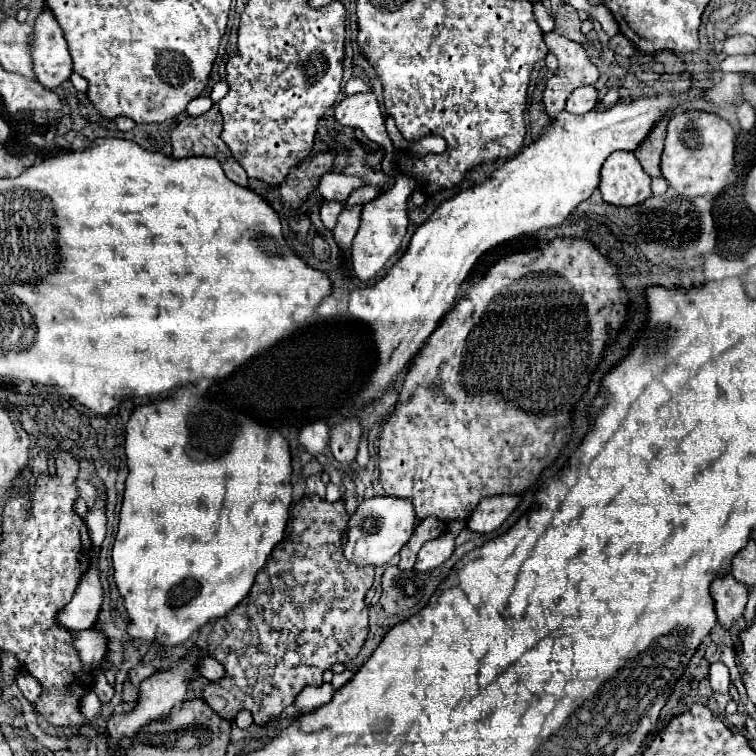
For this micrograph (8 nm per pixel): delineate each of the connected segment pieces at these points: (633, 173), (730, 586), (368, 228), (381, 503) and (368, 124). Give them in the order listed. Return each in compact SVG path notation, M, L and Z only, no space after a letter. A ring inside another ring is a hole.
M619 150L605 160L599 190L609 204L633 206L651 196L651 178L645 174L633 152Z
M727 574L713 582L713 600L717 602L719 624L725 628L733 628L745 614L747 588L743 584L737 584L737 580Z
M398 176L397 184L377 196L375 200L371 200L369 204L363 206L361 210L361 224L357 230L357 236L353 238L353 246L351 246L351 260L353 260L353 270L359 276L359 280L369 280L373 278L383 266L385 262L397 252L405 232L407 232L407 198L415 190L415 180L410 176Z
M373 496L365 498L355 514L349 518L345 528L347 540L343 544L343 556L357 566L381 566L387 564L401 546L409 540L415 530L415 512L407 500L389 498L389 496Z
M373 92L345 96L335 106L335 122L363 130L363 134L371 142L375 142L383 148L385 156L395 152L395 146L385 130L385 118L381 114L381 108L379 108Z

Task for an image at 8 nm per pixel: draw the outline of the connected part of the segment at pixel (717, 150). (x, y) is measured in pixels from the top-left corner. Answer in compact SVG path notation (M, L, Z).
M683 112L675 114L667 126L665 150L661 156L661 174L673 190L683 196L717 194L725 188L733 170L735 132L727 120L713 112Z

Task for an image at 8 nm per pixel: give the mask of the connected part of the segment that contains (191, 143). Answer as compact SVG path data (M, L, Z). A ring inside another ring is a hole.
M213 104L211 110L197 118L185 118L177 124L171 134L173 142L173 156L187 158L187 156L215 156L227 178L237 182L239 186L247 186L247 174L243 166L231 156L225 142L219 138L221 134L221 112L219 106Z

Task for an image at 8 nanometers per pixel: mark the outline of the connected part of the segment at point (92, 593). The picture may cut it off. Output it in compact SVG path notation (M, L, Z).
M89 570L81 578L71 602L61 612L57 612L55 620L57 624L65 626L69 632L87 630L95 624L101 602L103 602L103 592L97 570Z

